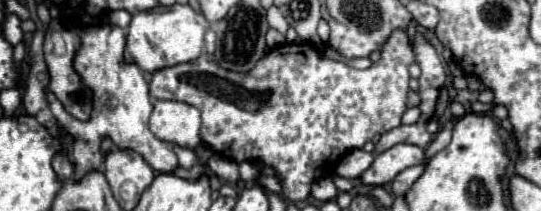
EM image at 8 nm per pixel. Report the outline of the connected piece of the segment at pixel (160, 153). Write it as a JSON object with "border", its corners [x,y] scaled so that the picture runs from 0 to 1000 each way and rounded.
{"border":[[[168,90],[168,118],[153,137],[150,232],[139,270],[139,327],[150,355],[153,393],[172,431],[172,545],[165,573],[146,573],[128,545],[104,455],[89,422],[83,441],[100,555],[109,592],[139,649],[135,687],[135,773],[139,773],[139,848],[150,848],[161,810],[187,801],[187,678],[201,649],[220,706],[242,706],[257,725],[272,782],[279,782],[290,820],[320,820],[331,773],[320,697],[298,659],[290,659],[275,621],[275,545],[283,526],[275,469],[275,403],[264,365],[264,336],[253,308],[227,299],[227,223],[231,156],[224,128],[201,128],[194,90]]]}

